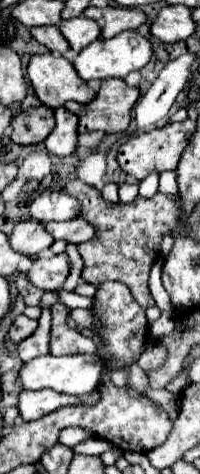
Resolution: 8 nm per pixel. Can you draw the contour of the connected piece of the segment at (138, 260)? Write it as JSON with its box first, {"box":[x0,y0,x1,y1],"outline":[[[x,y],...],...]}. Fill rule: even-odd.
{"box":[63,180,181,308],"outline":[[[81,180],[69,182],[63,190],[81,202],[83,206],[81,218],[87,218],[87,222],[91,222],[97,230],[91,242],[79,244],[79,254],[85,264],[83,280],[95,286],[107,280],[119,280],[125,286],[129,286],[131,294],[135,296],[141,308],[155,306],[155,300],[151,298],[151,292],[147,286],[149,270],[159,254],[159,244],[163,234],[171,234],[173,230],[177,230],[177,220],[181,218],[179,198],[157,192],[153,198],[137,196],[135,202],[127,206],[125,204],[111,206],[101,198],[101,192],[95,186],[89,186]]]}

